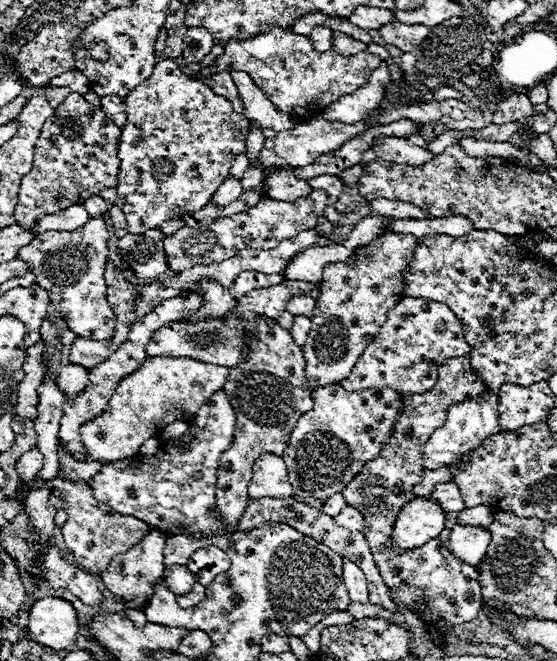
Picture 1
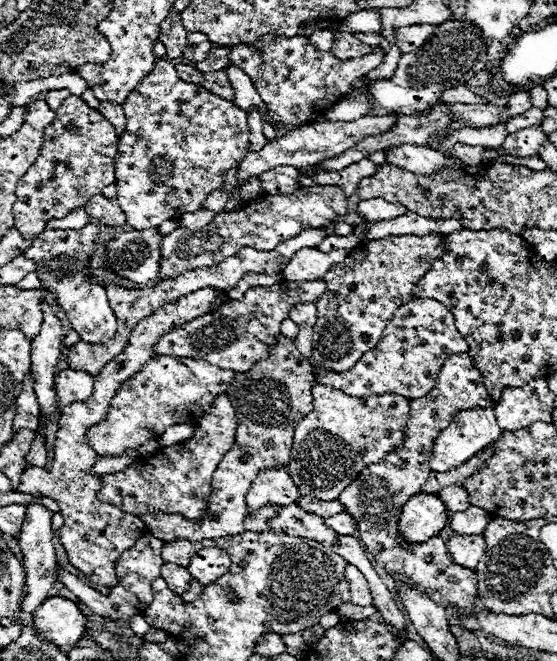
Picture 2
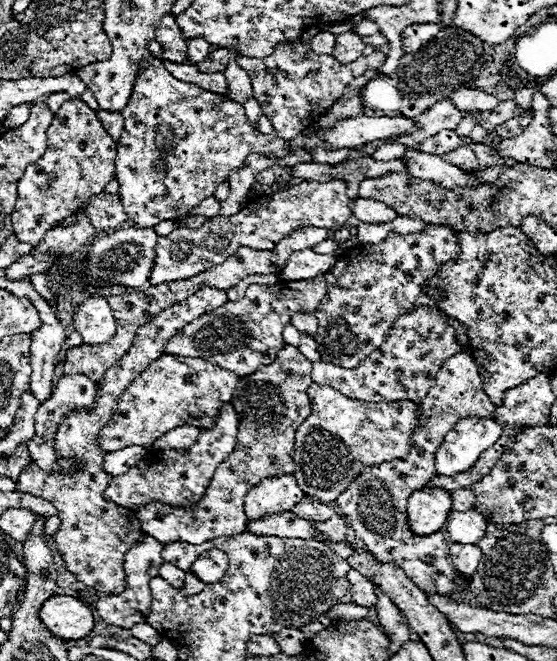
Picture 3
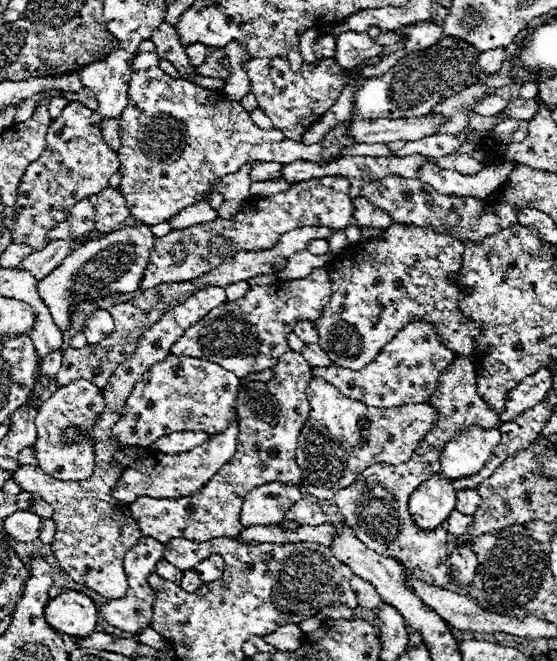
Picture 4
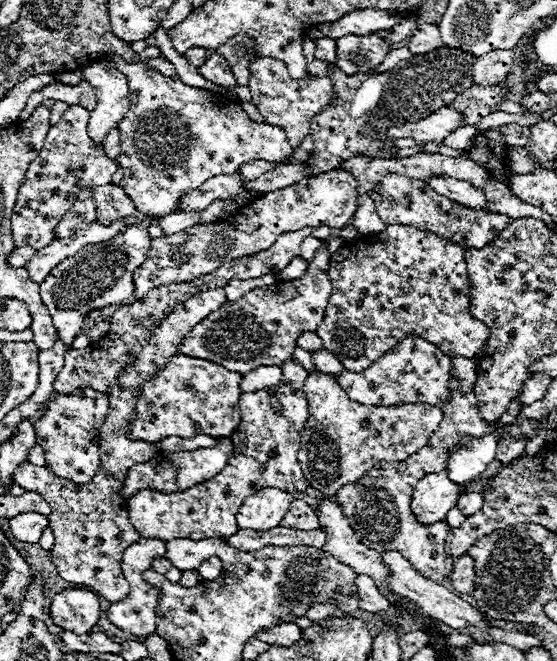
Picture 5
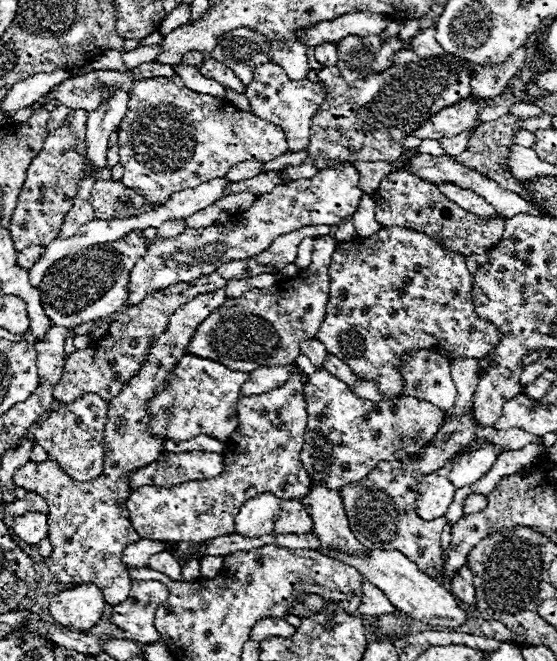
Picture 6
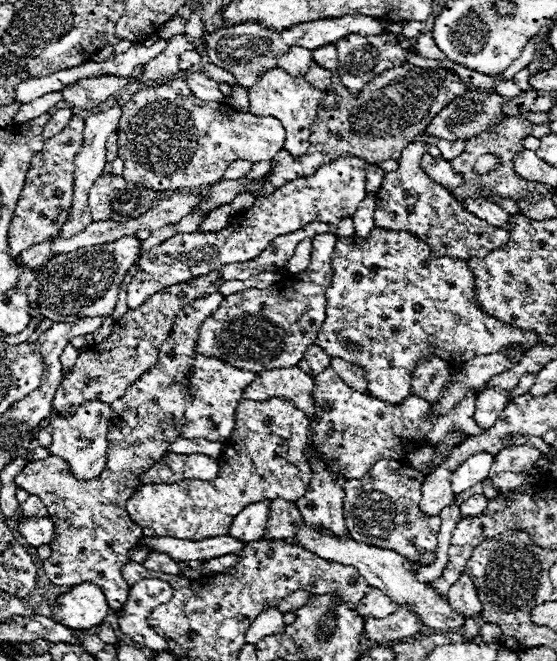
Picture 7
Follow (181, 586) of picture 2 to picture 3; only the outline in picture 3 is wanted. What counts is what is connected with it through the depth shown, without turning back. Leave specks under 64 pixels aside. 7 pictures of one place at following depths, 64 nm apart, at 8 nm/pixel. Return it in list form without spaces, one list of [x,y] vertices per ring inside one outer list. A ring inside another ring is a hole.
[[[164,562],[164,564],[160,566],[160,576],[162,576],[164,580],[168,580],[174,588],[182,588],[182,586],[184,586],[186,572],[184,572],[184,570],[180,570],[178,566],[170,564],[170,562]]]

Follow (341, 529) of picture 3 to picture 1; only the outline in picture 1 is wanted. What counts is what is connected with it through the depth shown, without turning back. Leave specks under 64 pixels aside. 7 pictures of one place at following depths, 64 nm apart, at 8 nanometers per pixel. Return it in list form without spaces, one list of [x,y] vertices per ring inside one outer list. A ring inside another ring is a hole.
[[[348,506],[348,508],[344,508],[338,516],[334,516],[334,520],[338,522],[338,524],[342,524],[344,528],[350,528],[350,530],[362,530],[362,526],[364,526],[364,514],[360,512],[360,510],[356,510],[356,508],[352,508],[352,506]]]

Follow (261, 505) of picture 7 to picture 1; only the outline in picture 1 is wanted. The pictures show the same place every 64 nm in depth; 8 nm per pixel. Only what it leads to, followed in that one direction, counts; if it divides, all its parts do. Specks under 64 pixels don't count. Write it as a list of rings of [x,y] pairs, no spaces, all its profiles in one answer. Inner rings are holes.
[[[274,454],[258,456],[258,462],[254,462],[254,468],[252,468],[248,496],[250,498],[292,496],[292,486],[288,482],[288,470],[280,456],[274,456]]]

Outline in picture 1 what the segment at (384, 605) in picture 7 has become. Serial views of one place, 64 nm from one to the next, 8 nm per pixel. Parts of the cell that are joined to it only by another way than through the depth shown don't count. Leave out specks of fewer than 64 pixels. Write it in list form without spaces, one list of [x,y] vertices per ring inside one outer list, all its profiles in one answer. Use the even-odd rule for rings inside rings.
[[[342,560],[344,568],[344,584],[348,588],[350,600],[352,602],[368,602],[368,588],[366,588],[366,578],[362,574],[362,570],[352,562],[352,560]]]

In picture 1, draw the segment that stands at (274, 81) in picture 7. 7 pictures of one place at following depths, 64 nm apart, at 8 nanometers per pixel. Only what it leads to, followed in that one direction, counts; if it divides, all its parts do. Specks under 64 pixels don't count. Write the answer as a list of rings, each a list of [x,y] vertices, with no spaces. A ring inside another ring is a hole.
[[[268,28],[264,34],[258,34],[250,40],[228,40],[224,52],[214,60],[212,66],[200,68],[200,78],[210,78],[218,72],[246,72],[252,76],[254,84],[274,102],[282,112],[308,120],[318,118],[324,108],[336,102],[344,94],[352,94],[362,88],[372,72],[380,66],[380,58],[366,52],[358,56],[338,56],[336,52],[316,52],[310,40],[302,34],[294,34],[284,28]]]

